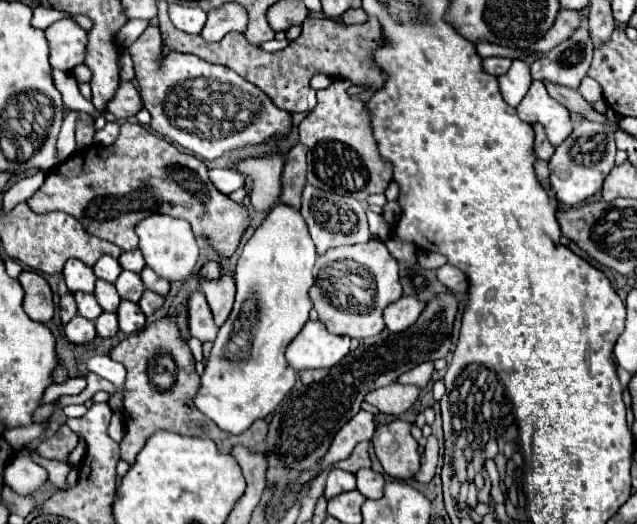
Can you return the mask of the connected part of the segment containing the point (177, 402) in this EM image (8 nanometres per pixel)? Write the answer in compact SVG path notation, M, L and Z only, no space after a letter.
M164 319L154 321L140 333L134 333L128 339L120 341L116 347L112 347L110 357L114 357L114 361L120 361L128 371L126 385L124 385L126 435L120 443L120 451L122 451L122 459L128 461L130 465L134 463L136 455L144 447L146 439L156 429L166 429L166 431L190 435L190 437L212 439L218 445L218 451L226 455L232 453L234 445L244 445L250 451L262 449L262 441L268 433L264 419L256 421L256 425L252 425L246 433L232 435L218 429L218 425L214 425L214 421L210 421L194 405L194 397L200 389L200 375L194 371L194 357L188 345L180 339L178 327L172 321L164 321Z

